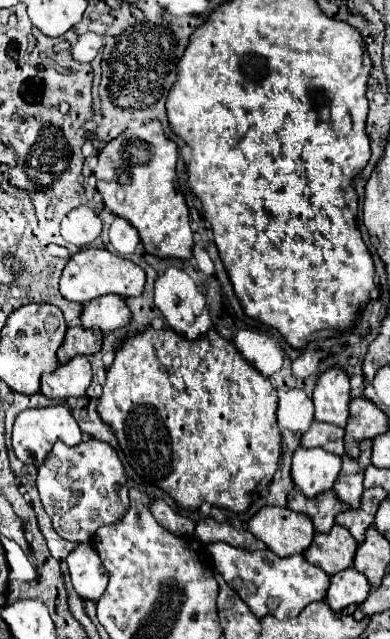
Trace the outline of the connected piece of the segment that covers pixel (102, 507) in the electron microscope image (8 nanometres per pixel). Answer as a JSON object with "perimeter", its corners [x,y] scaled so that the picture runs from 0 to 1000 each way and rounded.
{"perimeter":[[[238,685],[197,698],[146,692],[100,732],[95,767],[141,833],[187,851],[228,848],[259,823],[295,820],[331,795],[326,748],[300,707],[285,695]]]}

